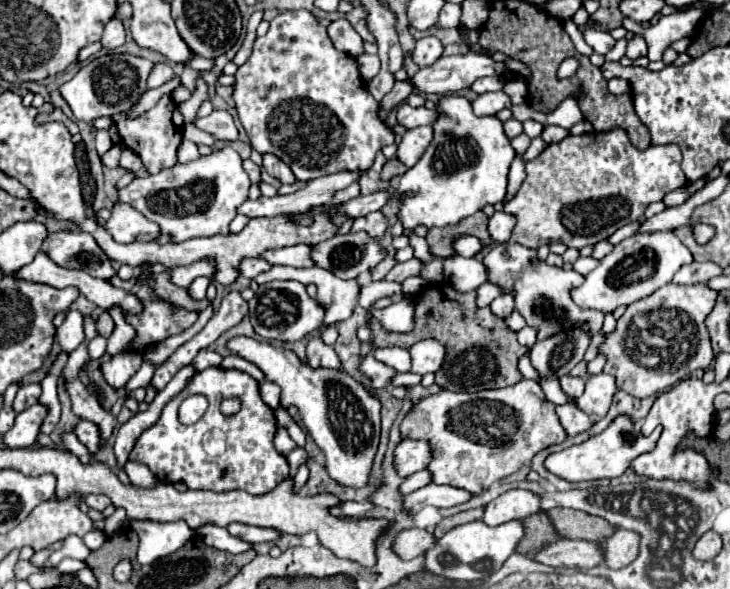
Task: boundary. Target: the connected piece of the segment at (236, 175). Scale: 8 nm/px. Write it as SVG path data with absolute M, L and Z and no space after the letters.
M222 148L194 162L160 170L156 176L132 180L126 188L118 190L118 198L156 222L160 234L170 236L172 242L184 242L198 236L228 234L228 224L238 214L238 206L248 198L248 190L250 180L238 152Z

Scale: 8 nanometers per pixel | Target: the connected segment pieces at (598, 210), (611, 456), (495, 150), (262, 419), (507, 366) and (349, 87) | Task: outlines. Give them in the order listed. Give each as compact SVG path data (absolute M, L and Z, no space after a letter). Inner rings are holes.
M614 128L614 130L608 130L608 132L588 132L588 134L580 134L580 136L566 136L562 142L548 144L548 146L544 148L544 152L542 152L538 158L530 160L530 162L526 164L526 180L522 182L520 190L516 192L516 196L514 196L508 204L504 204L504 212L516 216L516 220L518 220L516 226L514 226L514 230L512 230L510 244L522 244L522 246L528 246L528 248L538 248L538 246L542 246L542 244L562 242L562 244L566 244L566 246L570 246L570 248L584 248L584 246L588 246L588 244L596 244L596 242L600 242L600 240L606 240L606 238L608 238L612 232L616 232L618 228L640 220L642 214L644 214L644 210L646 210L646 206L648 206L650 202L662 200L670 190L680 188L680 186L686 184L686 176L684 176L684 172L682 172L682 168L680 168L680 162L682 162L682 154L680 154L680 148L678 148L676 144L650 146L648 150L638 150L636 146L632 146L632 142L630 142L630 138L628 138L628 134L626 134L626 130L622 130L622 128Z
M620 414L612 420L612 424L598 436L592 436L588 438L586 442L578 444L578 446L570 446L562 452L556 452L556 454L550 454L544 462L544 466L564 478L564 480L570 480L570 482L582 482L582 480L600 480L600 478L616 478L616 476L622 476L632 460L638 456L638 454L644 454L644 452L650 452L654 446L656 446L656 440L660 436L662 428L658 426L652 434L642 434L638 430L638 424L626 416L626 414Z
M444 94L440 96L436 104L438 118L434 120L434 138L422 158L416 166L412 166L400 180L398 180L398 196L402 202L400 208L400 220L404 228L412 226L448 226L458 224L462 218L472 216L474 212L482 210L486 204L498 204L504 200L506 194L506 182L508 182L508 170L512 160L516 158L514 148L510 146L510 140L504 134L502 122L496 116L476 116L472 112L472 102L462 94Z
M206 368L188 382L188 388L164 406L158 422L142 432L130 452L130 460L146 464L164 484L184 482L190 490L244 490L250 494L266 494L288 478L288 462L272 444L274 432L274 410L262 402L258 382L250 374ZM192 394L206 396L210 406L196 424L184 426L178 422L178 408L182 400ZM226 398L238 398L240 410L224 414L220 402Z
M428 284L420 294L418 298L414 300L414 330L408 332L408 334L388 334L374 318L370 322L370 330L372 330L372 342L378 346L378 348L392 348L392 346L398 346L398 348L409 349L412 344L424 340L424 338L434 338L438 340L444 348L446 348L446 358L444 358L444 364L442 368L436 372L436 384L440 388L446 388L446 390L454 390L454 392L480 392L480 390L486 390L486 388L506 388L506 386L512 386L516 384L522 374L518 372L516 368L516 362L518 362L518 356L528 352L526 346L520 346L518 340L516 340L516 332L510 332L504 324L504 320L496 318L490 308L478 308L476 302L476 292L470 292L470 294L460 294L456 292L454 288L450 288L448 284Z
M296 10L296 12L282 12L282 14L278 14L270 22L270 28L268 28L266 36L254 40L254 48L252 48L250 58L236 72L236 84L234 84L232 100L236 102L238 118L240 118L244 130L248 134L250 144L254 146L254 150L258 150L260 154L270 152L270 154L278 156L282 162L286 162L290 166L290 170L294 172L294 176L298 180L314 180L314 178L320 178L320 176L326 176L326 174L332 174L332 172L342 172L342 170L364 170L366 172L372 166L376 152L380 148L384 148L386 144L392 144L394 142L394 134L376 116L376 106L378 104L372 98L372 94L368 92L368 88L366 88L366 82L364 82L364 78L360 74L360 66L358 66L356 58L350 56L350 54L346 54L346 52L336 50L334 44L332 44L332 40L330 40L330 36L328 36L326 26L318 24L316 18L312 16L312 12L308 12L308 10Z

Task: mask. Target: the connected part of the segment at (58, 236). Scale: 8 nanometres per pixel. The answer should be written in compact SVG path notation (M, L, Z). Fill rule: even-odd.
M82 230L50 234L42 244L42 252L58 266L82 270L94 278L108 280L116 274L104 250L88 232Z

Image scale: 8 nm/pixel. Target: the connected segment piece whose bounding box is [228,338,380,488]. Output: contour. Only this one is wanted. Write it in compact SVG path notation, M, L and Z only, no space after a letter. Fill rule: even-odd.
M232 338L228 348L254 362L266 374L266 380L282 388L284 408L294 404L300 410L306 430L312 434L316 446L326 452L326 470L332 480L350 488L362 488L368 484L374 452L380 442L380 400L374 394L342 370L312 370L308 364L300 362L294 352L276 348L268 342Z

